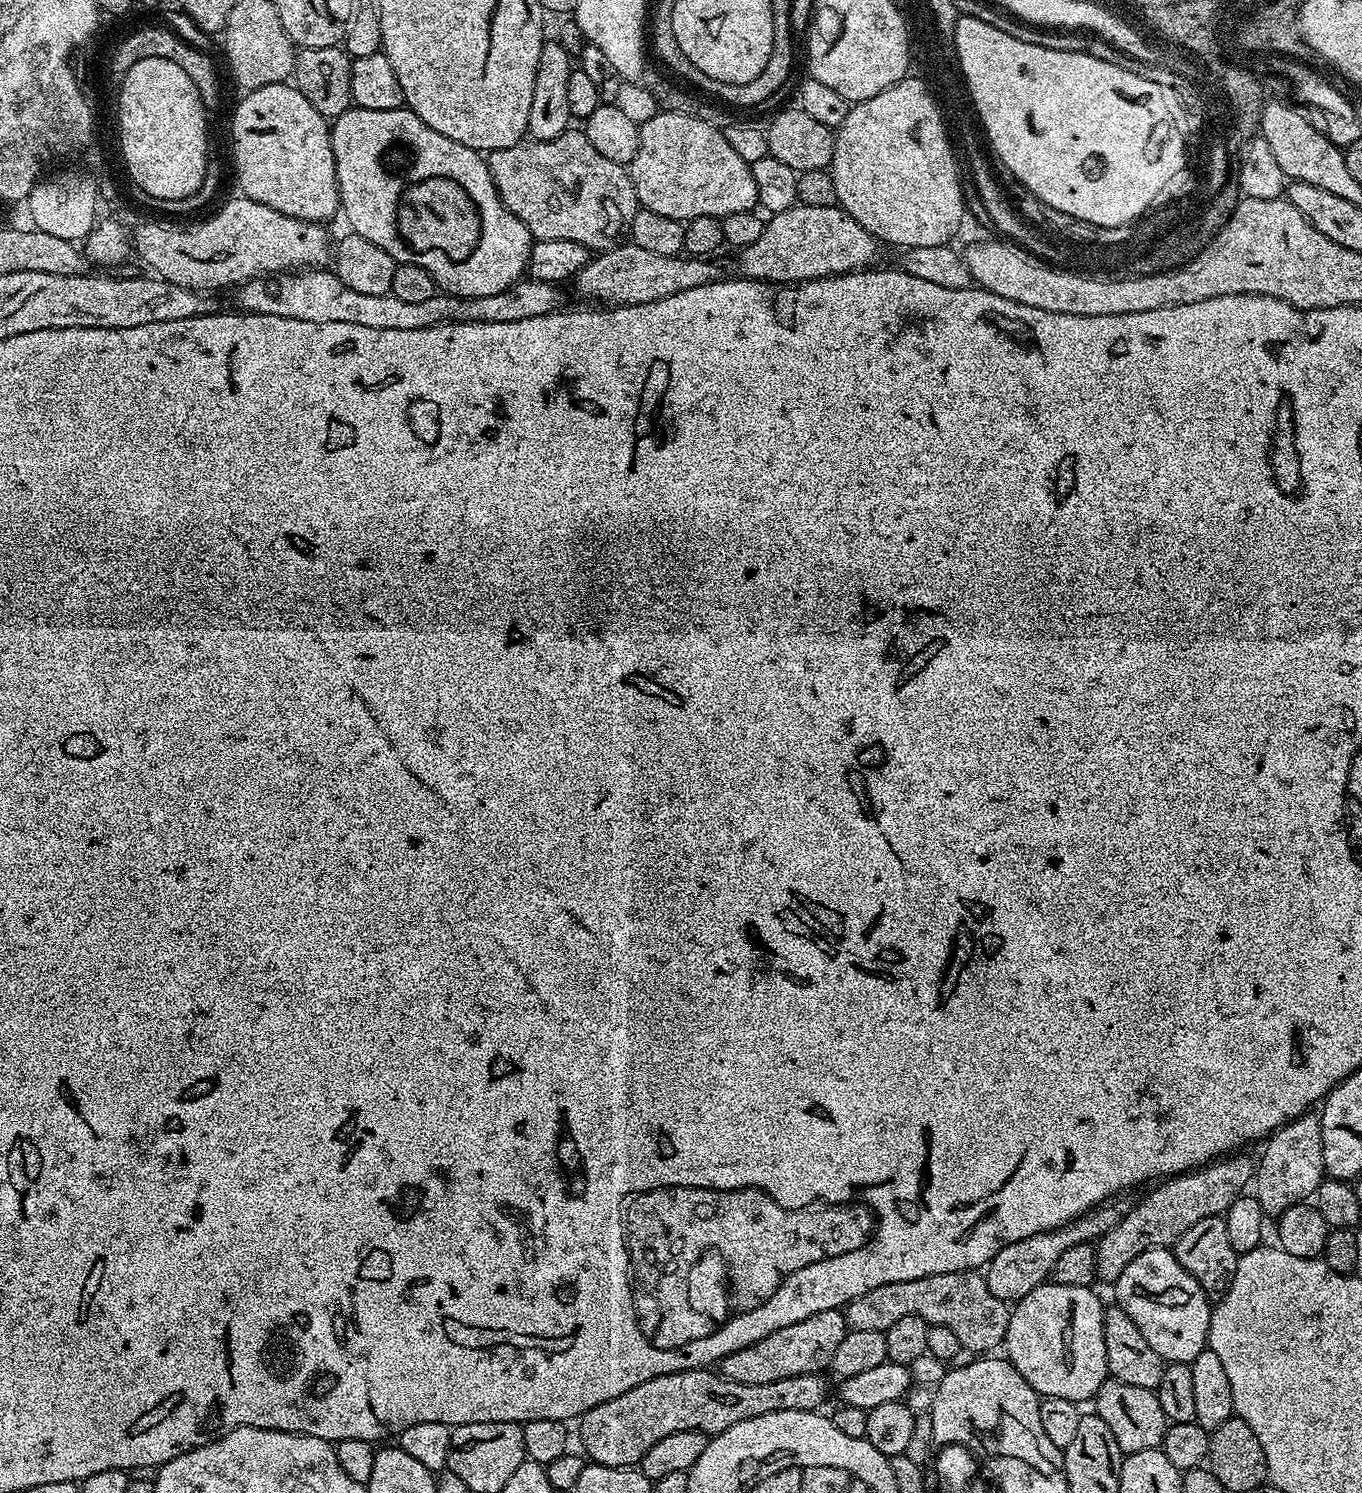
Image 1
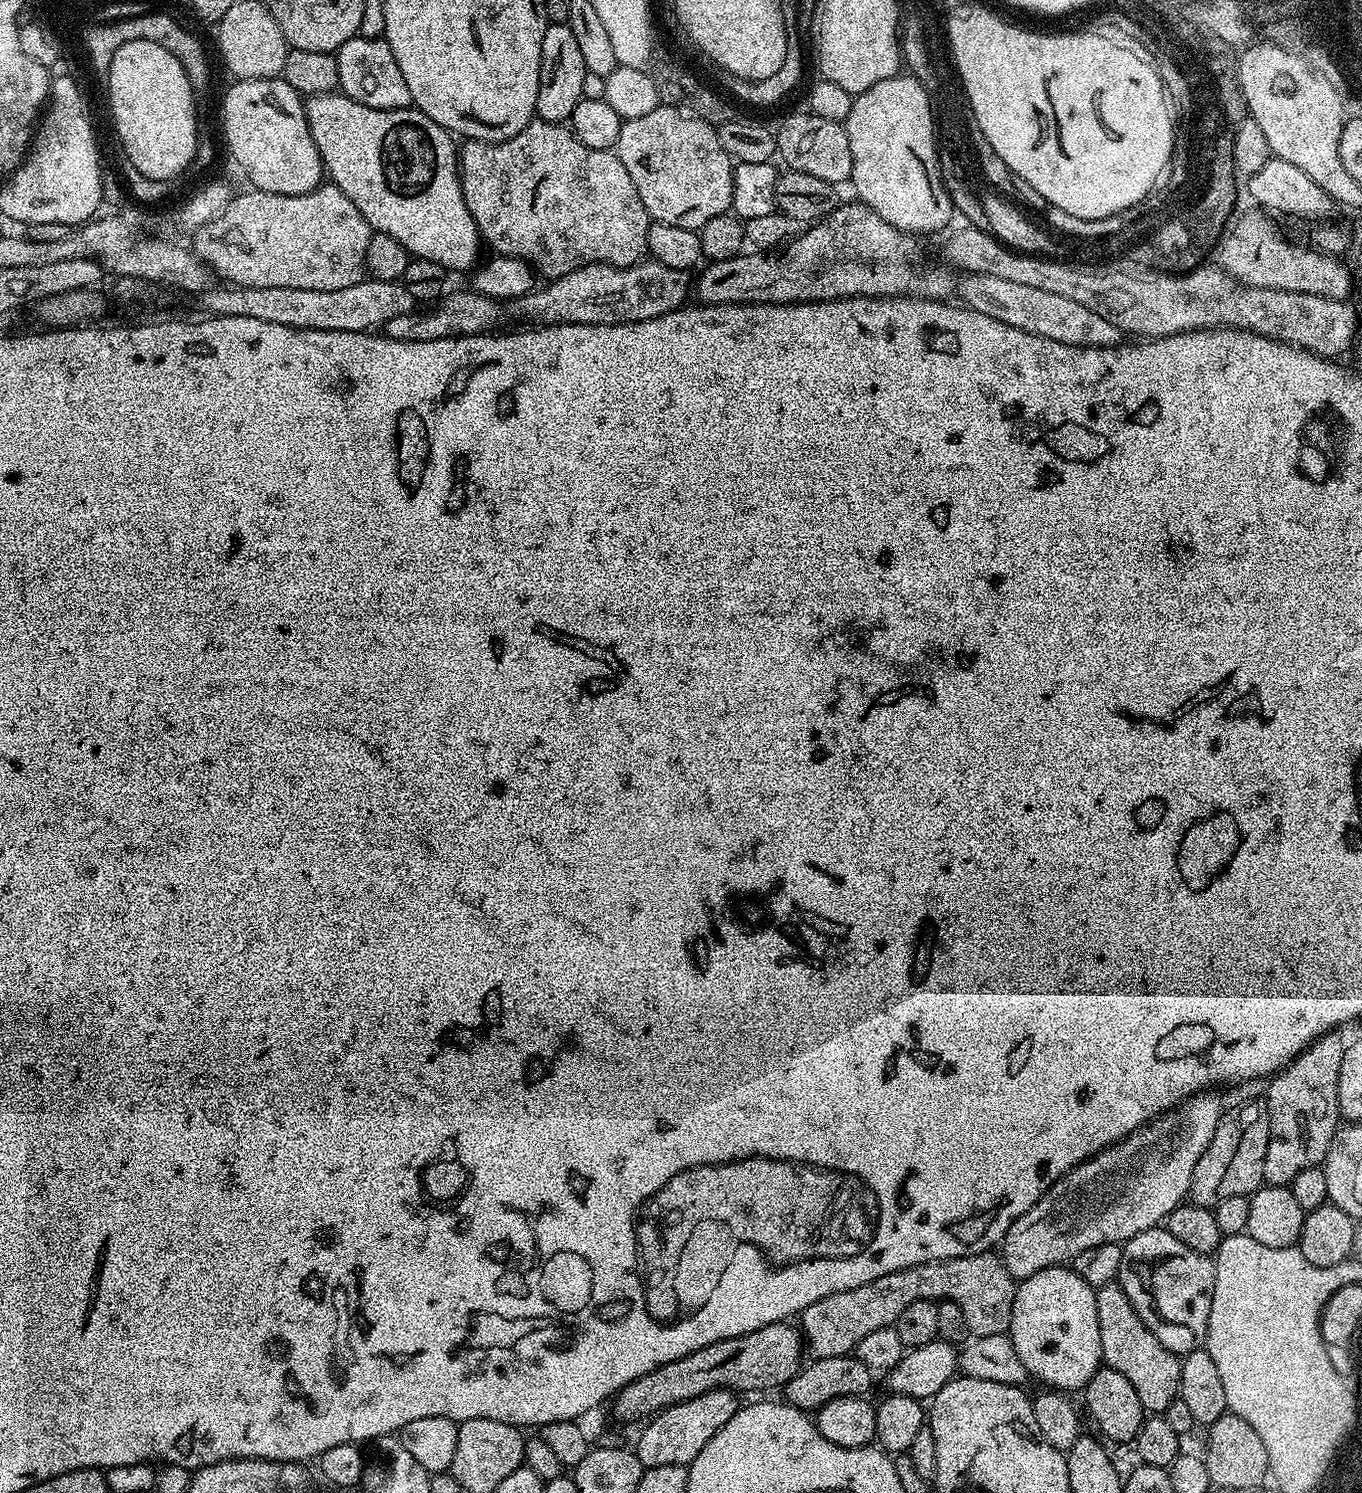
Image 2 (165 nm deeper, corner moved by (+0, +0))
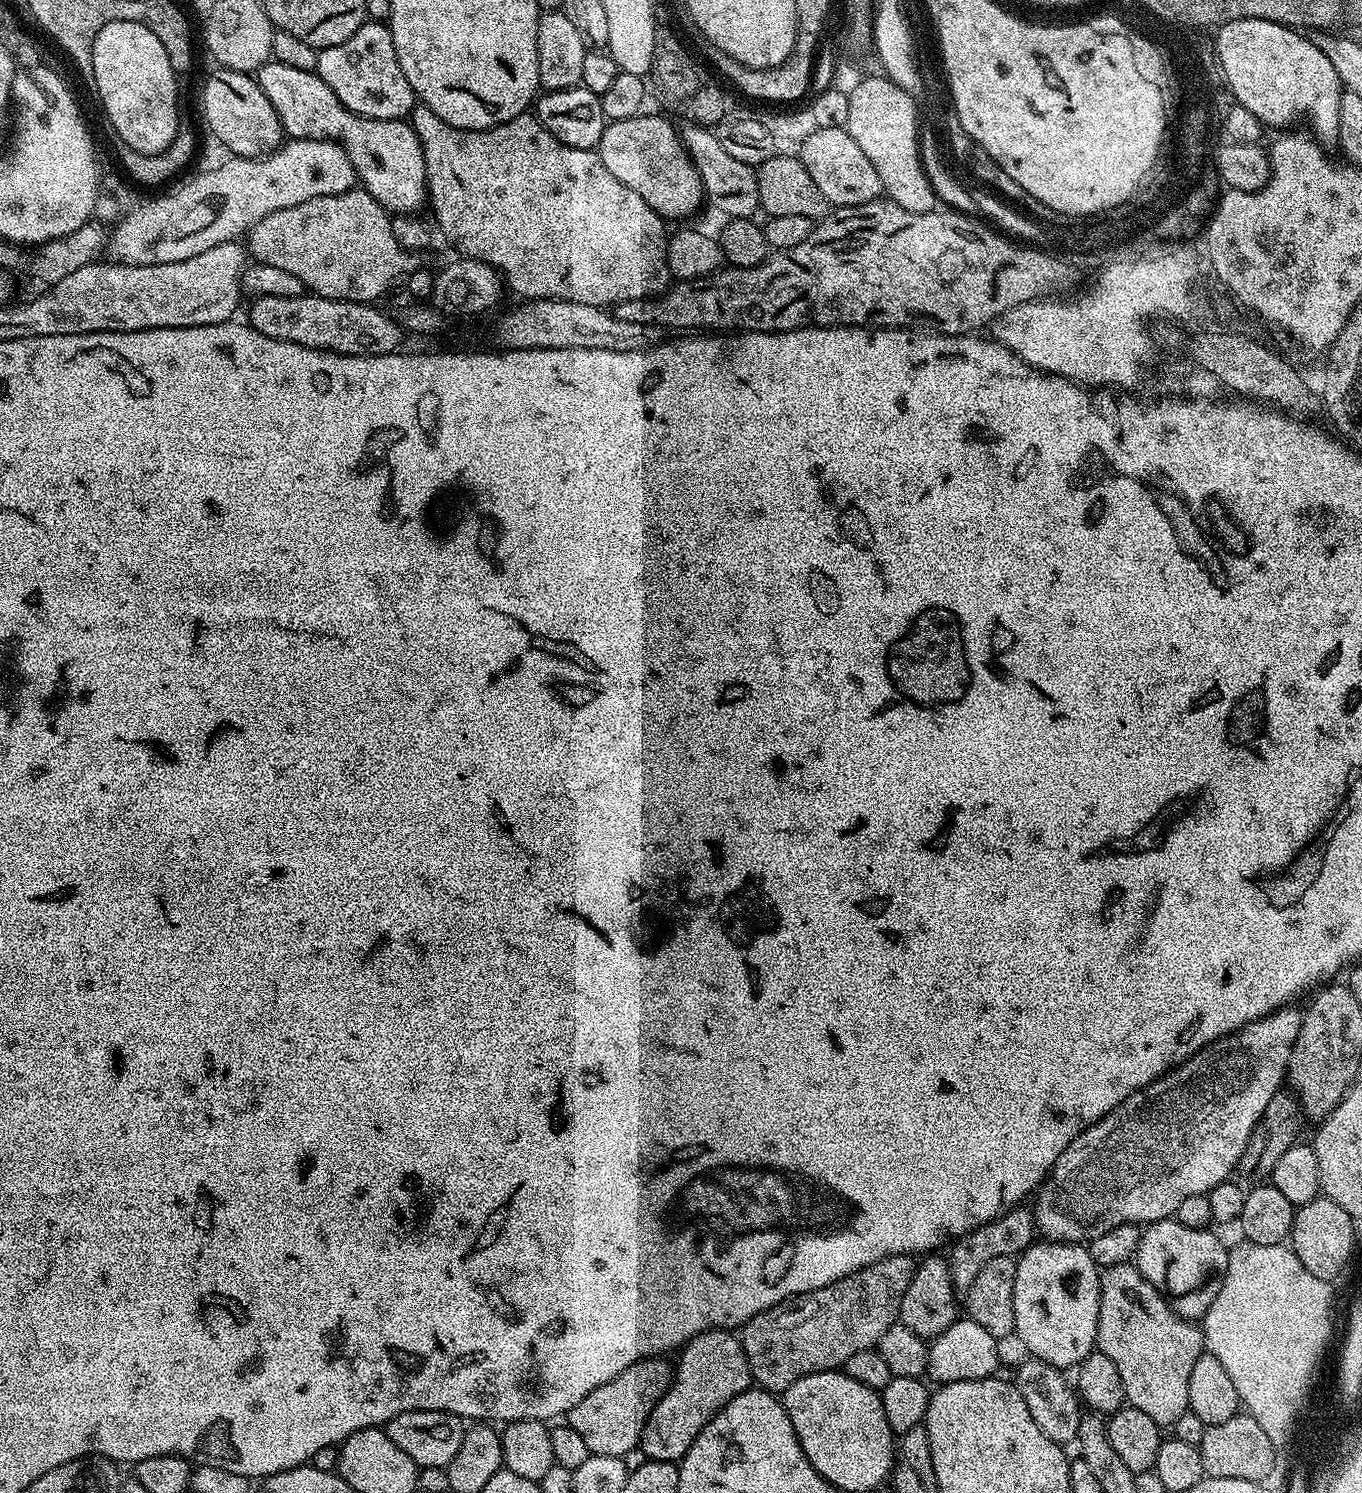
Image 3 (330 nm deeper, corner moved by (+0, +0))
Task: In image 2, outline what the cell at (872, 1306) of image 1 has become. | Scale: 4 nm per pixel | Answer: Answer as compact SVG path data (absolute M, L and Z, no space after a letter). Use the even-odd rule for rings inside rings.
M995 1251L979 1252L973 1256L950 1258L949 1260L931 1260L918 1266L910 1266L902 1270L894 1270L894 1274L882 1274L882 1278L874 1278L874 1282L866 1282L866 1286L858 1286L854 1290L842 1290L842 1294L830 1294L830 1298L822 1298L814 1302L814 1306L806 1306L806 1310L798 1317L798 1327L803 1335L806 1352L812 1358L834 1358L855 1353L858 1342L871 1334L873 1330L891 1328L895 1325L898 1314L906 1310L906 1306L919 1300L954 1302L966 1318L966 1326L973 1337L986 1335L1002 1335L1007 1333L1010 1318L1014 1310L1014 1294L1017 1281L1006 1270L1003 1259Z

